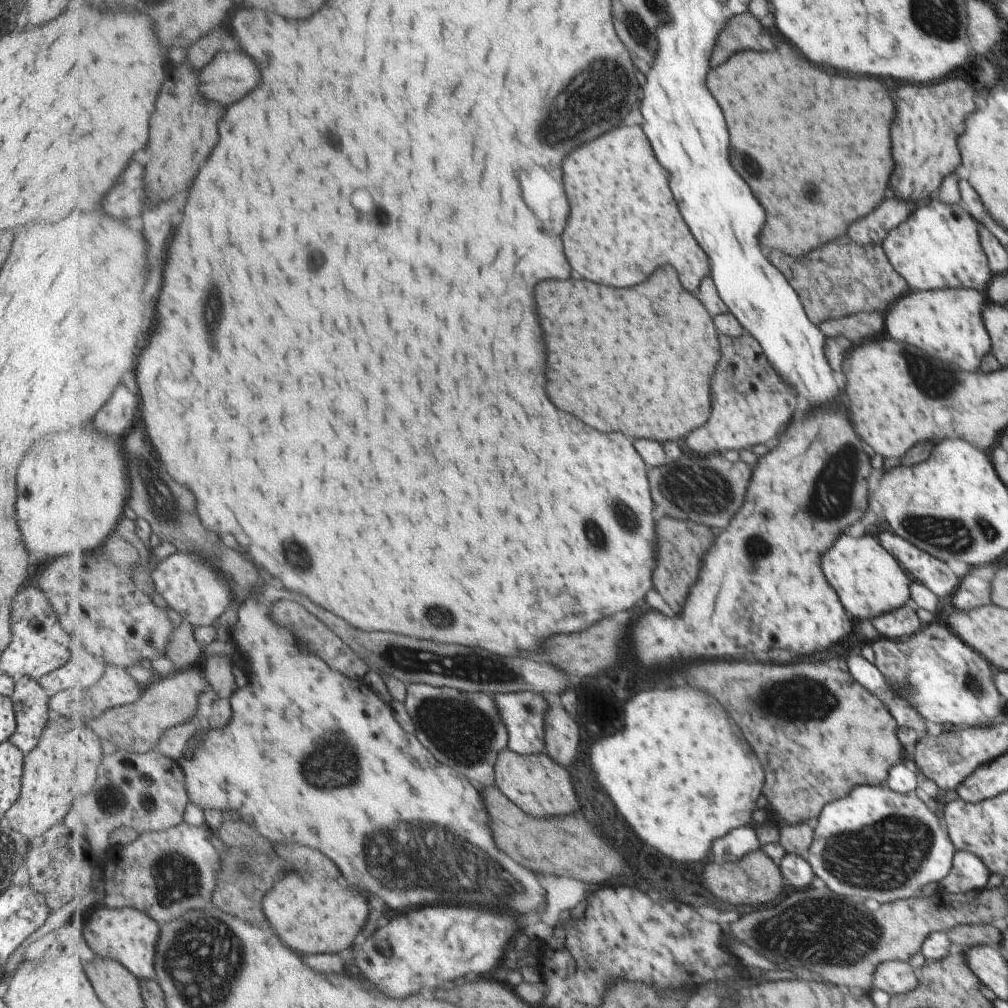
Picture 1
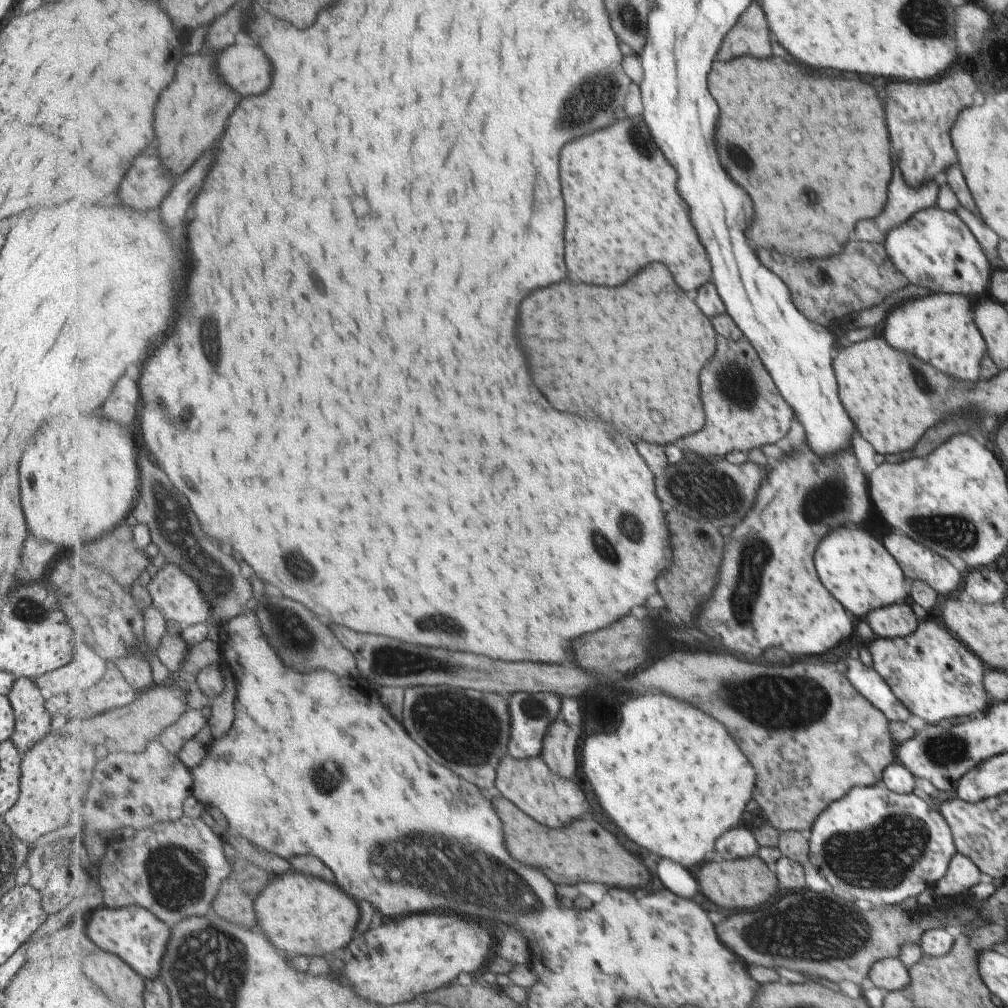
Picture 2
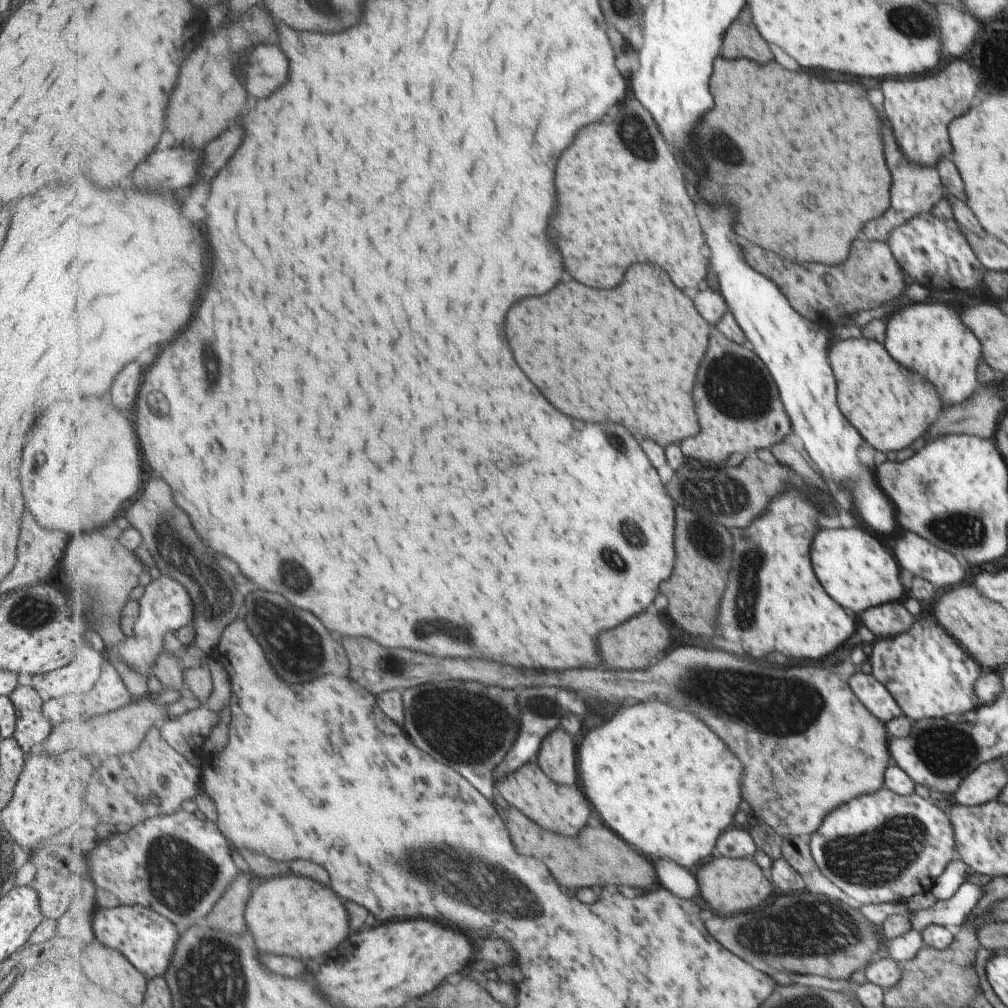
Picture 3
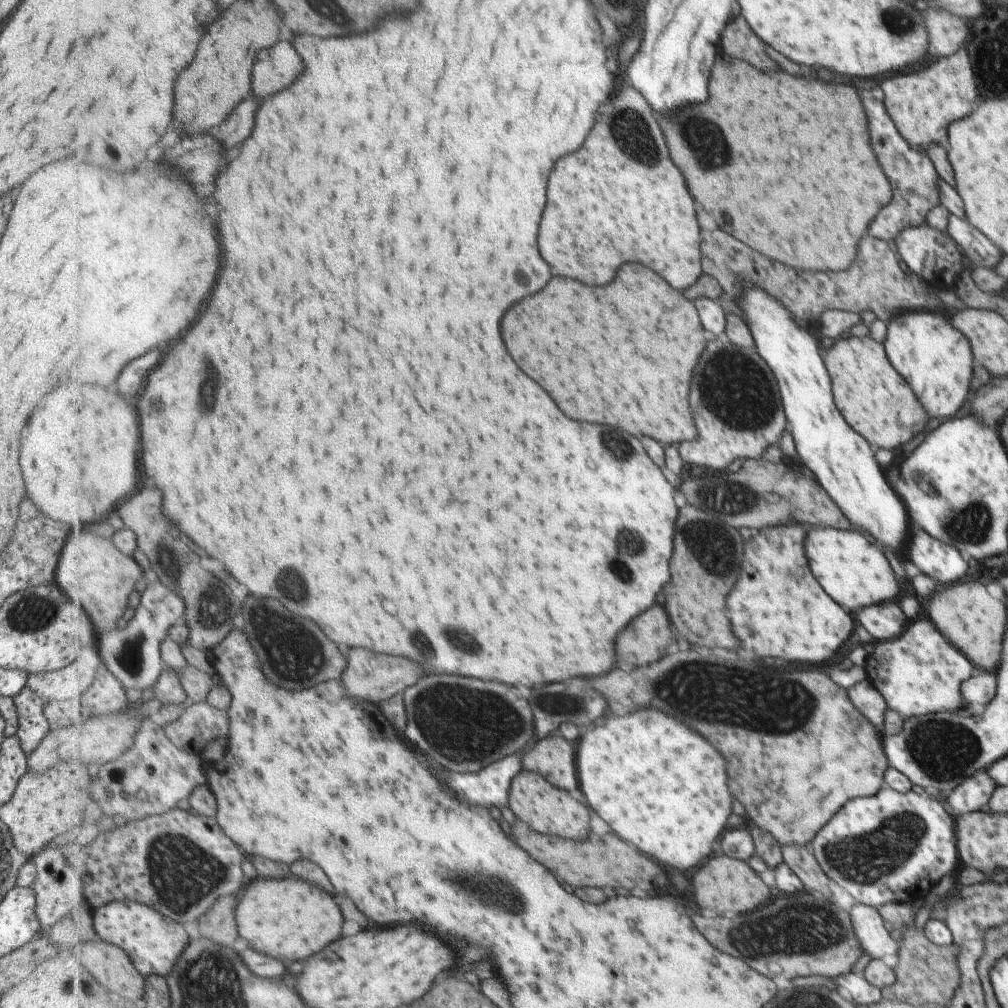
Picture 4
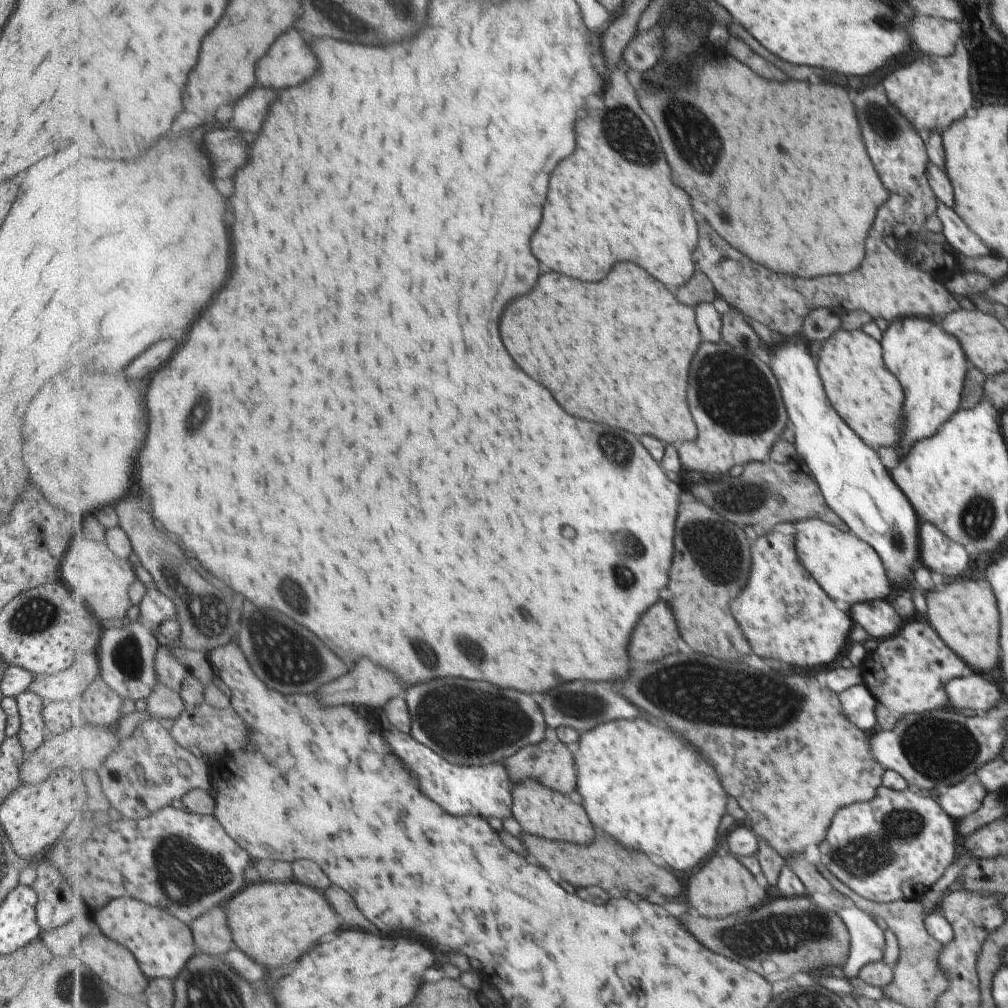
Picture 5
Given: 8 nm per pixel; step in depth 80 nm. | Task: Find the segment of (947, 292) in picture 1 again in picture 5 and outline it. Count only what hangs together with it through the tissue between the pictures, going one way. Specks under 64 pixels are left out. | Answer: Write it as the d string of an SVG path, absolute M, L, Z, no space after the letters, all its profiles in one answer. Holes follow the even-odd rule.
M923 317L893 319L882 333L880 342L885 352L885 366L897 374L897 380L905 388L902 434L893 449L898 455L907 454L915 442L931 437L959 410L969 362L960 342L952 334L947 334L938 322Z

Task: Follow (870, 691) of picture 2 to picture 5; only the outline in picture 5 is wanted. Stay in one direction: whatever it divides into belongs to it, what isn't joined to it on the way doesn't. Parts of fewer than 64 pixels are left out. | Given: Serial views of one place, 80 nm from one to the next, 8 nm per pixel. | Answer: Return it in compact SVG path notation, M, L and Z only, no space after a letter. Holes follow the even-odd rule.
M863 683L840 692L839 699L844 713L857 728L862 731L875 730L874 706L876 700Z

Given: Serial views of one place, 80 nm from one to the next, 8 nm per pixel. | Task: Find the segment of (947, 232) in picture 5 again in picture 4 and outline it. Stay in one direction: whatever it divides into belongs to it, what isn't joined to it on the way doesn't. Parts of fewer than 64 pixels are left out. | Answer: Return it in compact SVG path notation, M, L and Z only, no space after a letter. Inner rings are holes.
M951 214L945 231L958 244L973 267L993 269L1005 255L978 228Z

